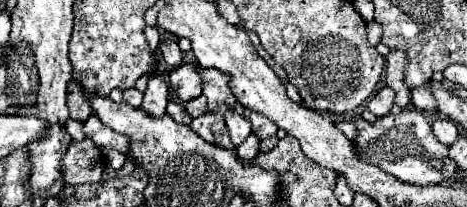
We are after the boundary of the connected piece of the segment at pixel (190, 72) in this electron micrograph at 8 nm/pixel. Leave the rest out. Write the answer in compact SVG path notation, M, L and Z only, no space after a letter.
M187 63L187 65L181 65L179 69L173 69L169 83L171 83L171 91L177 93L177 97L183 103L193 97L199 97L203 89L203 79L199 77L199 65Z

